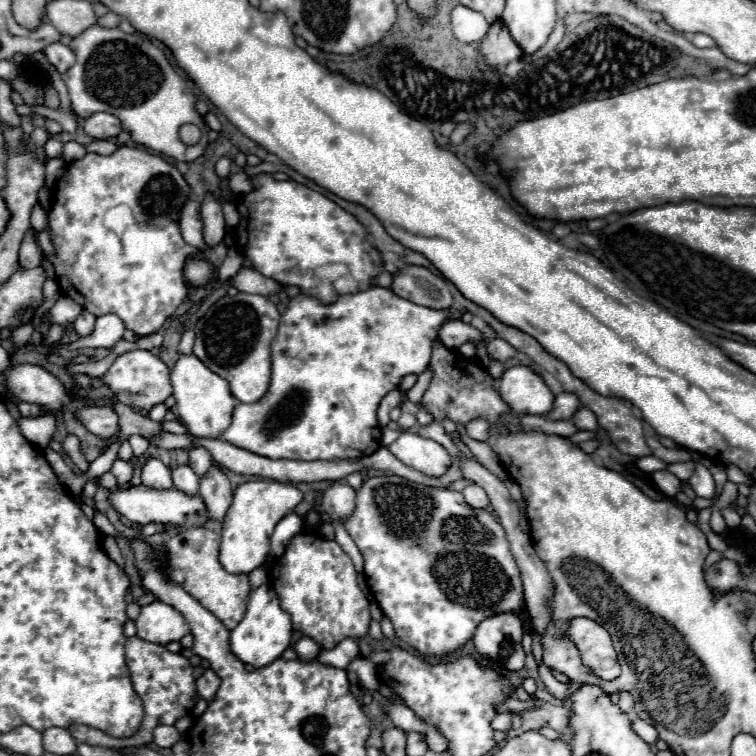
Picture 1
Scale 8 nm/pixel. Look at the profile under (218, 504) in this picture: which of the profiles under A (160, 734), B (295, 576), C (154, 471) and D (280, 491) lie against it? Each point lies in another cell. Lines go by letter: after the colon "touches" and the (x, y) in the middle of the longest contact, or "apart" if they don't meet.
A: apart
B: apart
C: apart
D: touches (227, 508)

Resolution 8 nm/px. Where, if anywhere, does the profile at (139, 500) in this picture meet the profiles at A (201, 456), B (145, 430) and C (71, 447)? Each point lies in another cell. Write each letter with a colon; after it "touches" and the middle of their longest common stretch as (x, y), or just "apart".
A: apart
B: apart
C: apart

